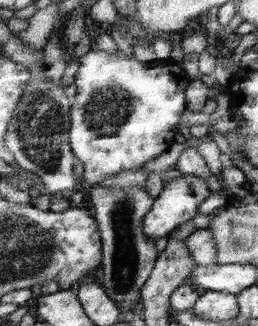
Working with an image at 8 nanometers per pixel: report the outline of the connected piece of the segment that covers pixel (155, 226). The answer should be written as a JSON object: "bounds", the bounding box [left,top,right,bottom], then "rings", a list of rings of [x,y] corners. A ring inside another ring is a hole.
{"bounds":[143,173,214,242],"rings":[[[181,173],[178,179],[168,183],[164,191],[156,199],[156,203],[152,211],[144,220],[145,227],[143,233],[154,242],[162,237],[169,238],[172,233],[175,233],[182,225],[187,224],[187,221],[194,219],[198,215],[200,205],[212,196],[214,191],[210,189],[207,182],[198,176]]]}

